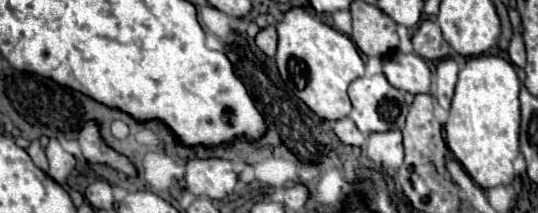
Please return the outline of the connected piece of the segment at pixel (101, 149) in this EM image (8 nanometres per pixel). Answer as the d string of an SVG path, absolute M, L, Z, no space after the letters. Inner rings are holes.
M86 120L82 130L78 132L78 142L84 158L92 164L104 164L118 172L124 172L126 176L138 176L136 166L120 152L116 152L112 146L106 144L100 124L96 120Z

